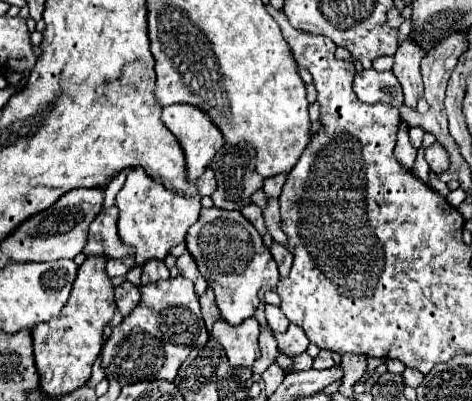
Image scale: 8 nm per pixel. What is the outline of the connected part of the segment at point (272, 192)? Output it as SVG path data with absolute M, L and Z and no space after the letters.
M275 176L275 178L267 178L265 180L265 186L263 186L263 192L267 198L279 198L281 194L281 188L285 184L285 176Z

